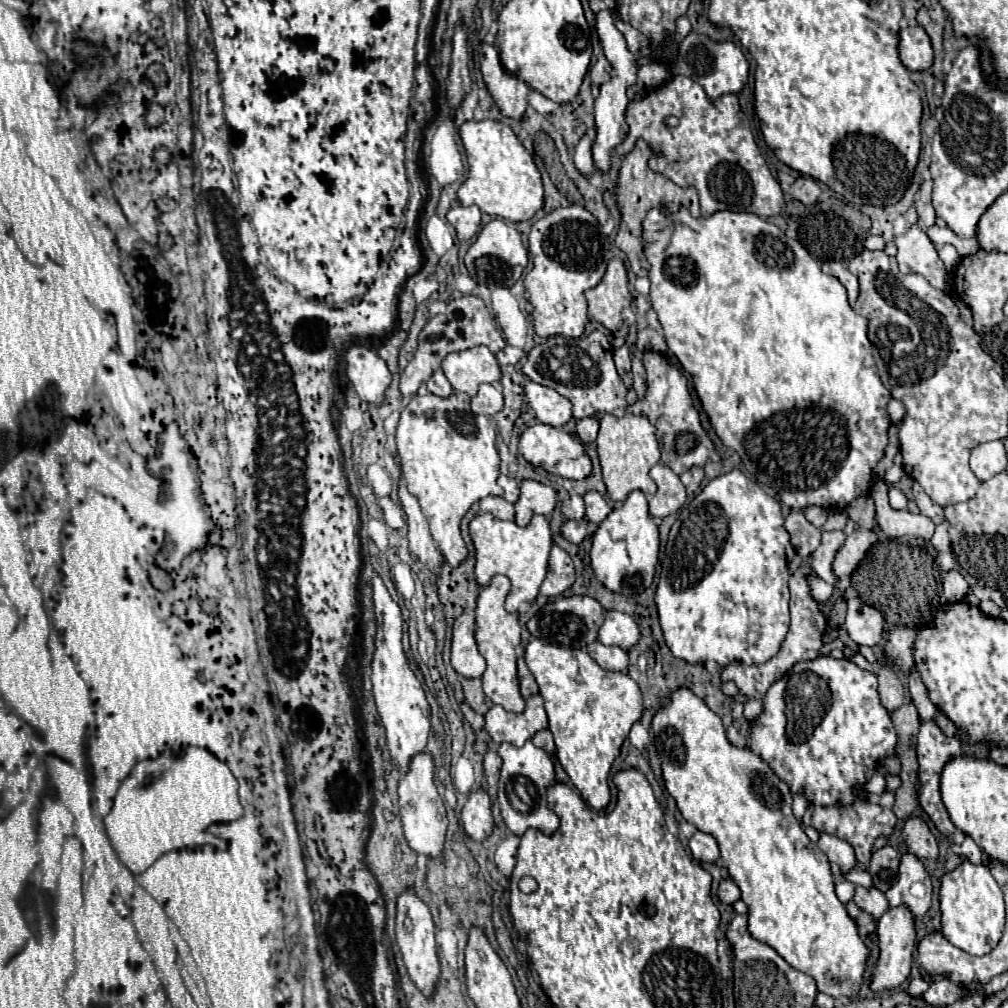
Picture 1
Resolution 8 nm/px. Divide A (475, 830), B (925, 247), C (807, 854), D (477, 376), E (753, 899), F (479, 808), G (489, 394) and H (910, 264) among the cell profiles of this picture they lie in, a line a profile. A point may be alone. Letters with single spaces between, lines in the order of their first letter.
A F
B H
C E
D
G

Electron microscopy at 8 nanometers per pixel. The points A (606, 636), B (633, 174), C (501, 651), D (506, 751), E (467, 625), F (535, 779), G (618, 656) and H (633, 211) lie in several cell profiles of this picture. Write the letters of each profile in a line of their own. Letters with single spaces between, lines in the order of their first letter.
A
B H
C
D F
E
G

